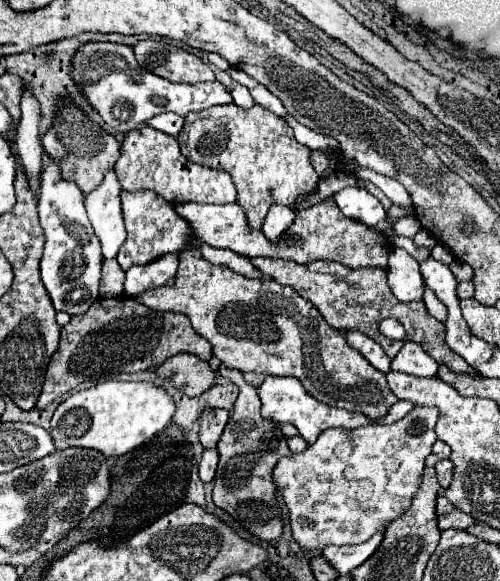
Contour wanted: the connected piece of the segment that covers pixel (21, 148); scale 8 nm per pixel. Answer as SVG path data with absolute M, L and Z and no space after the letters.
M24 86L22 96L22 118L20 126L16 130L16 152L20 158L20 164L32 184L38 182L42 172L42 144L40 144L40 104L32 96L32 92Z

